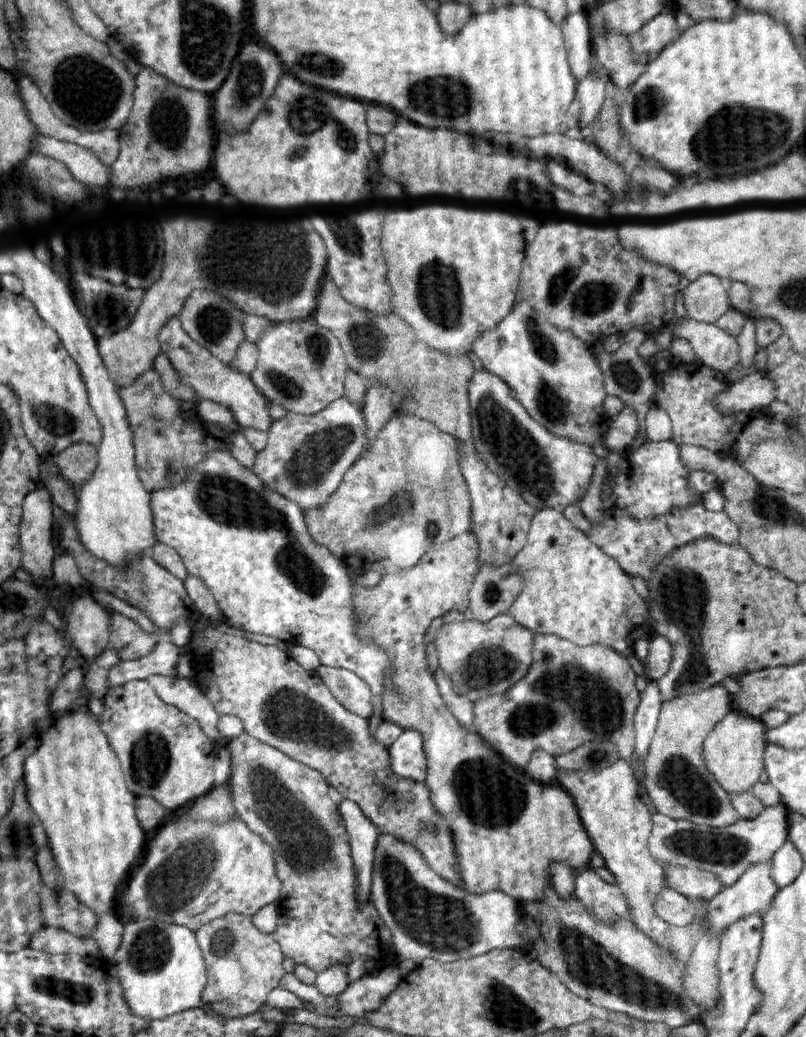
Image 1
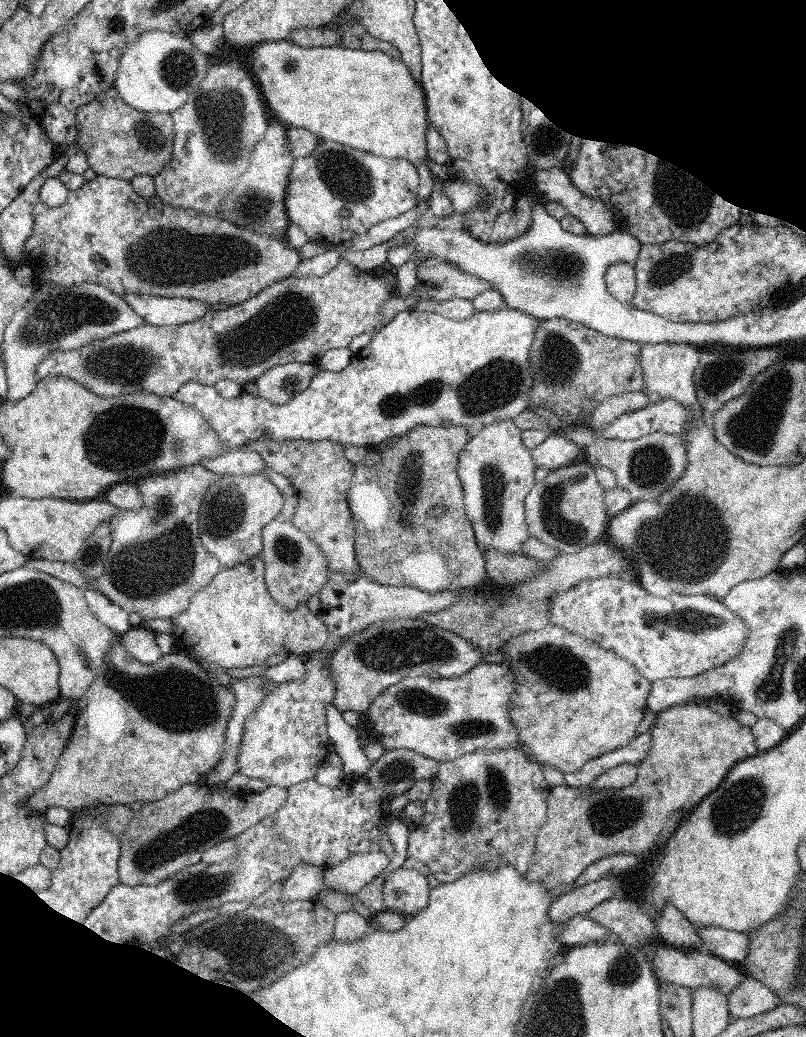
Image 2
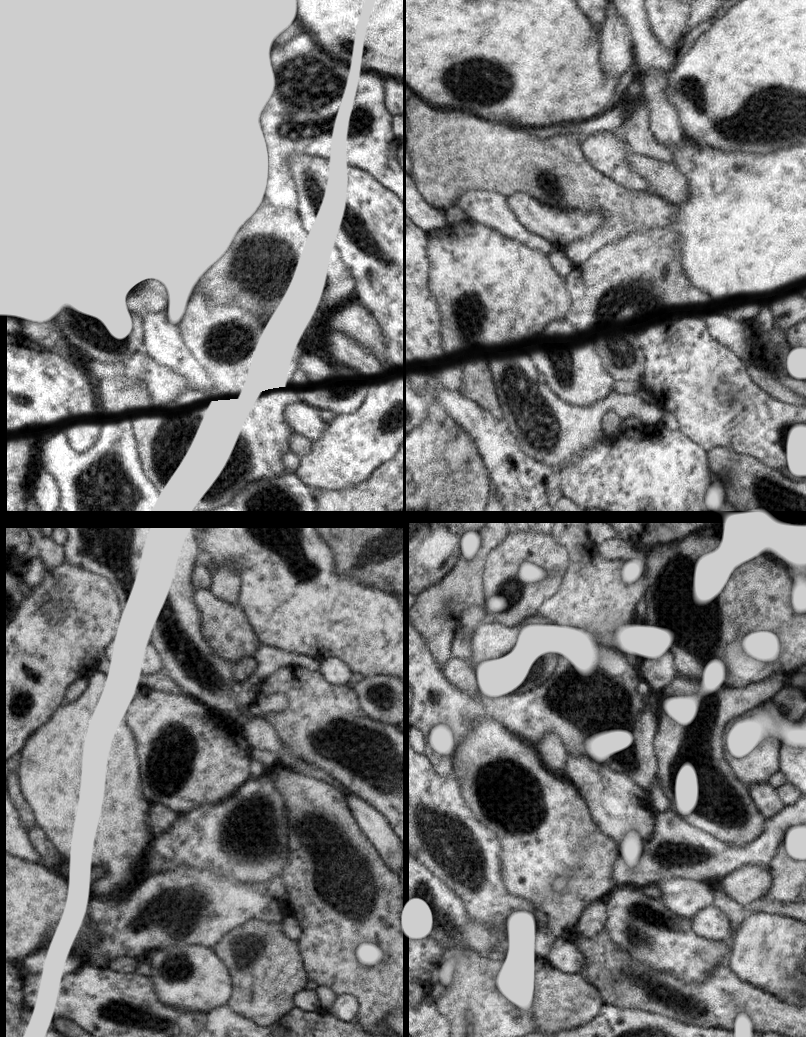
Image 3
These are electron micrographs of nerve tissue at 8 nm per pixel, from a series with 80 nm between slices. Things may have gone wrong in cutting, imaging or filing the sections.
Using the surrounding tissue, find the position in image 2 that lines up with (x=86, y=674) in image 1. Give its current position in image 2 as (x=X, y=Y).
(x=444, y=165)

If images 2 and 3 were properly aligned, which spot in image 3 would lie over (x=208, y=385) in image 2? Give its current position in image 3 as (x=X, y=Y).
(x=422, y=758)

